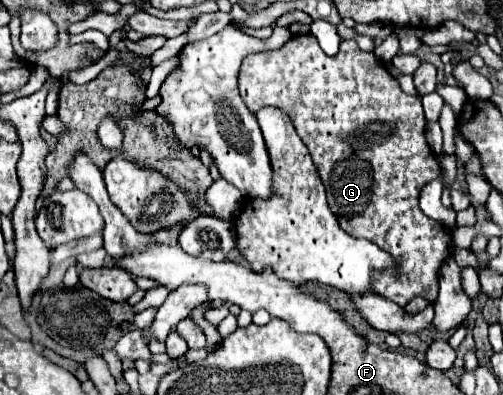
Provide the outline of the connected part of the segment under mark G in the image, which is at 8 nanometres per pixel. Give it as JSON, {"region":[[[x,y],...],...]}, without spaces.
{"region":[[[312,34],[292,36],[280,50],[248,54],[242,62],[238,84],[240,96],[250,112],[256,114],[264,106],[276,106],[292,118],[326,186],[328,206],[338,218],[340,228],[352,236],[374,242],[394,258],[396,268],[380,270],[380,274],[372,278],[372,290],[402,308],[416,296],[434,304],[438,298],[438,272],[450,258],[452,234],[444,224],[428,218],[418,206],[420,190],[440,176],[440,166],[424,136],[426,118],[420,96],[404,94],[382,62],[374,54],[362,52],[354,40],[342,40],[340,52],[326,56]]]}

